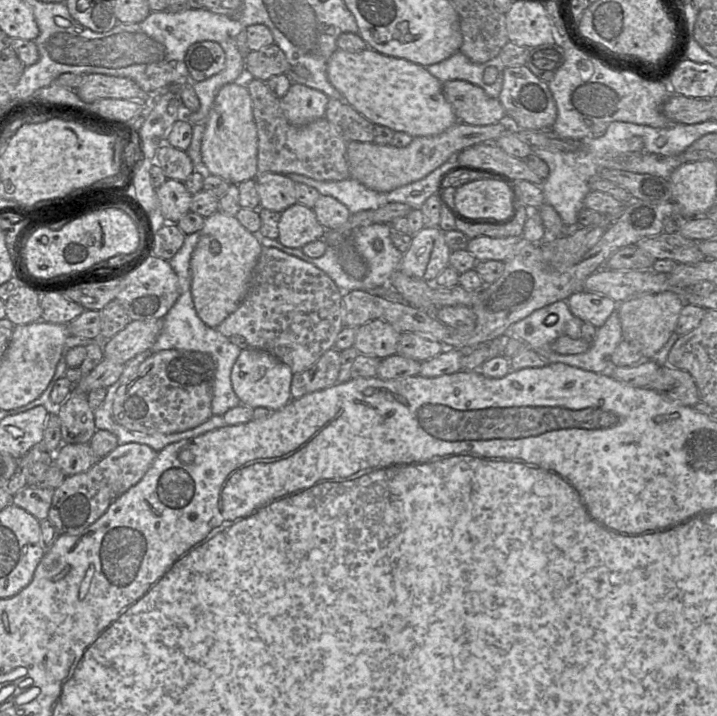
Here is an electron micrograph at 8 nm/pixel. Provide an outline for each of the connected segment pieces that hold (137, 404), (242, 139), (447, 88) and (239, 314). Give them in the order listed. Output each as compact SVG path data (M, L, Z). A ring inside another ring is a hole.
M162 350L145 359L133 378L120 386L113 418L129 431L173 434L193 429L211 418L216 365L207 354Z
M244 81L223 86L209 112L201 143L204 171L229 184L254 180L257 175L258 133L253 117L253 103Z
M450 80L443 83L442 91L458 122L486 126L506 121L506 111L499 99L490 97L475 84Z
M262 247L258 262L252 272L247 294L241 305L231 313L216 329L224 336L231 337L234 335L242 336L246 339L249 348L259 349L275 356L277 359L288 365L293 372L300 373L310 368L318 359L329 349L333 348L339 332L343 327L343 291L340 290L332 279L316 266L309 264L297 257L288 255L276 248Z

